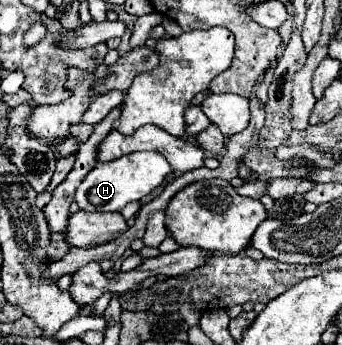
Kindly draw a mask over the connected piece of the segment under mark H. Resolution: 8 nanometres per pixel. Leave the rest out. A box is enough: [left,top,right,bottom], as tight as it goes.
[74,151,173,211]

